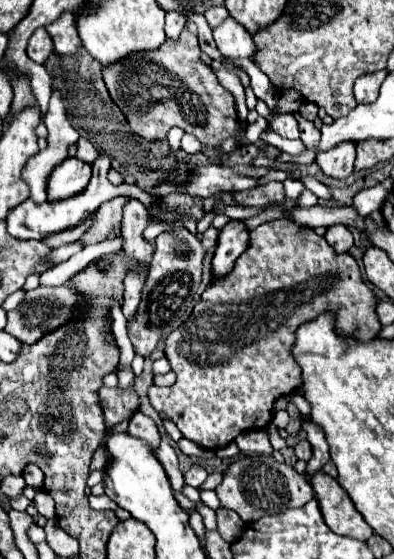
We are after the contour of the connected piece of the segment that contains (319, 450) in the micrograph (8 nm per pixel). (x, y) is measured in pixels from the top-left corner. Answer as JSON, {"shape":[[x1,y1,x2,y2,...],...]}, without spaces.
{"shape":[[306,422,304,430,306,430,308,442,312,446,312,458,308,460,308,466,306,466,306,478,312,478,314,472,322,470,322,466,330,460,330,454,328,454,328,442,326,442,322,430,318,430,318,426,314,426,314,422]]}

